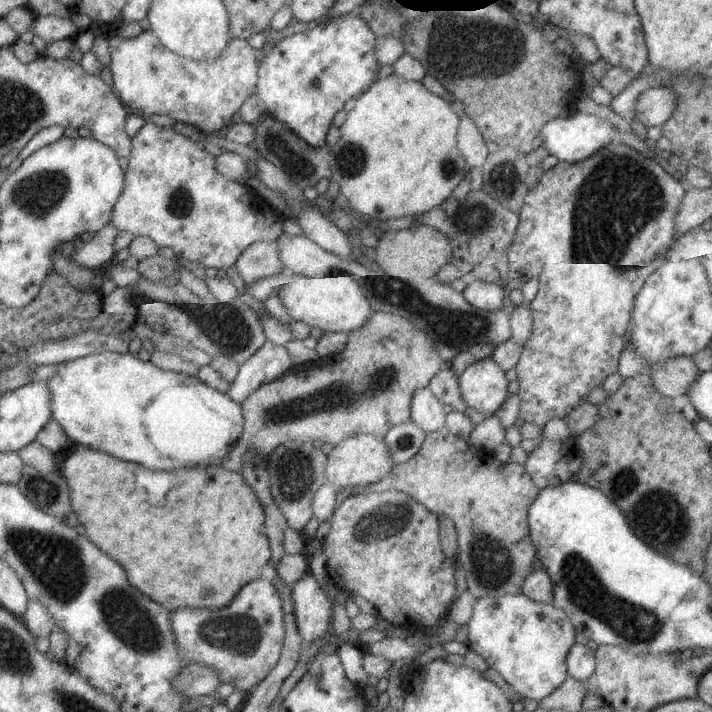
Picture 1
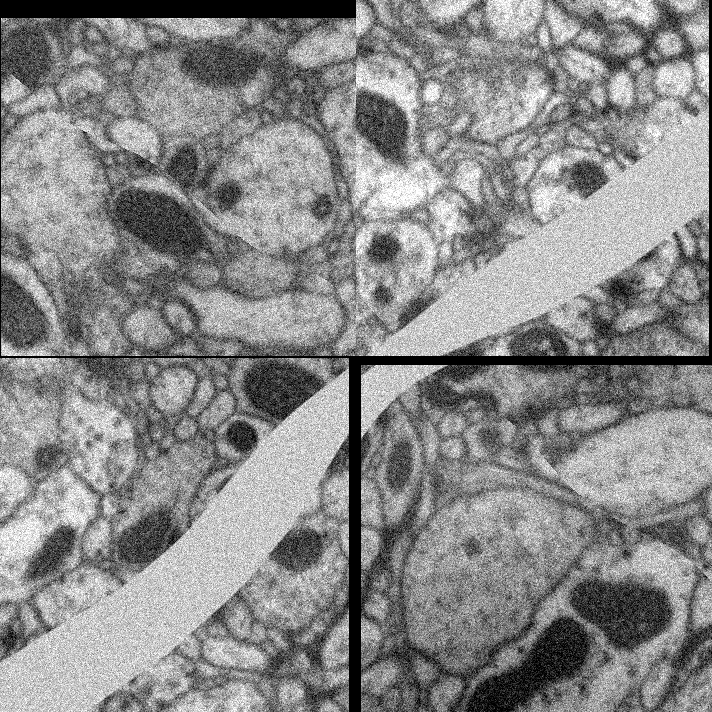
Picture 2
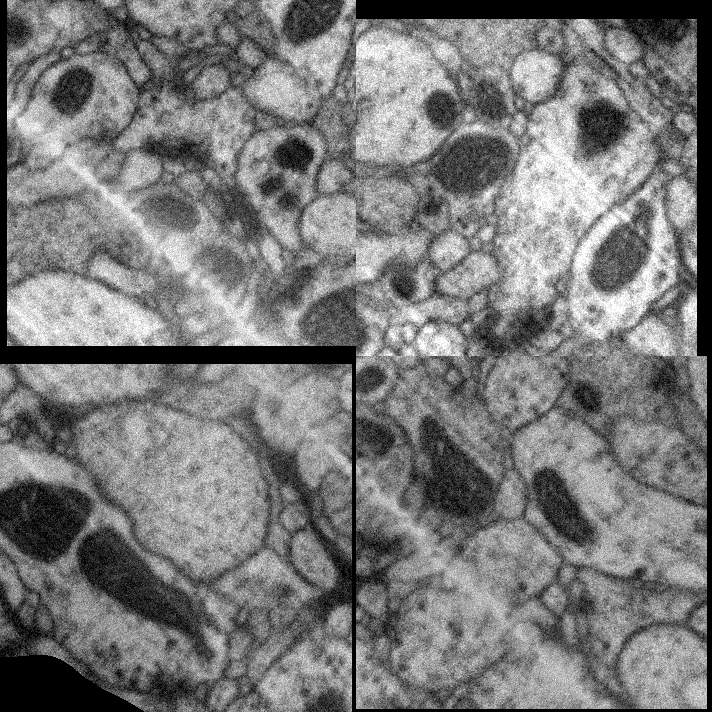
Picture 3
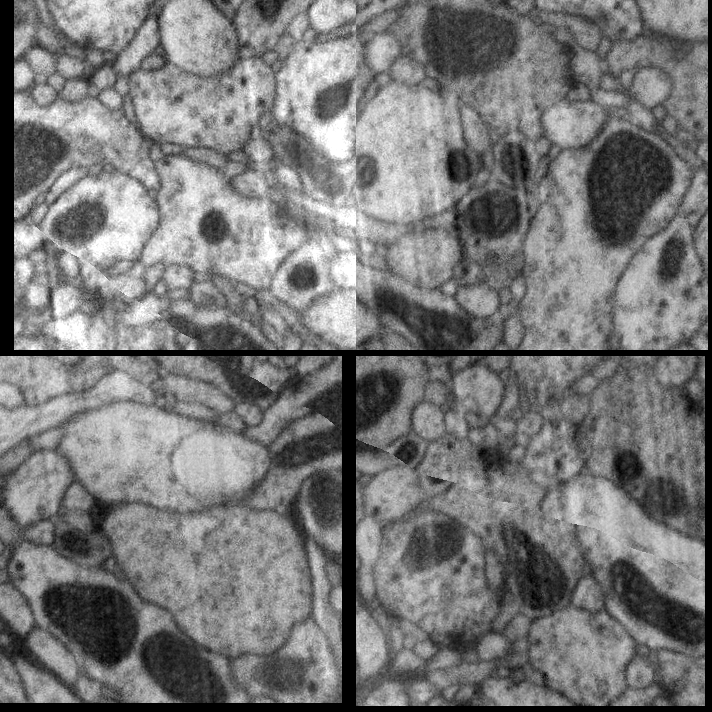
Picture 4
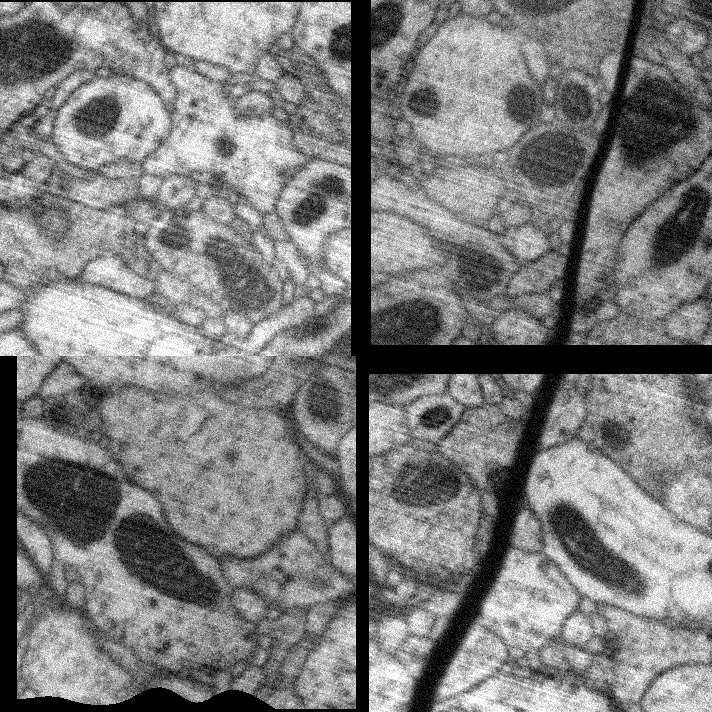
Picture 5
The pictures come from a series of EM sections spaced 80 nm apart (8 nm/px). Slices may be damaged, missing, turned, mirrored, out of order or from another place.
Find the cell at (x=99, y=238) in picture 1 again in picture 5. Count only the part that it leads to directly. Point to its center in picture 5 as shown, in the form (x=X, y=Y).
(x=100, y=193)

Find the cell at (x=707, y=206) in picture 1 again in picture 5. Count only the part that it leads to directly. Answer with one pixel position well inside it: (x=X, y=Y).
(x=673, y=250)

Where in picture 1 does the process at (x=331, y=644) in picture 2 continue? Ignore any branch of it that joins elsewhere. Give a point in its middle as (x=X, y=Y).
(x=310, y=605)

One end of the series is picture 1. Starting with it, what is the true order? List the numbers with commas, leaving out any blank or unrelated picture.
1, 4, 5, 3, 2

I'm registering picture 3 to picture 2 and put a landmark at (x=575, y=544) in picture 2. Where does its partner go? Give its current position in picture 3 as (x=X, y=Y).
(x=98, y=453)

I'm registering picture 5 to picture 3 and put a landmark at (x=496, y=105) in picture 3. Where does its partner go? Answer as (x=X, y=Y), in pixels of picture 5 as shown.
(x=577, y=102)

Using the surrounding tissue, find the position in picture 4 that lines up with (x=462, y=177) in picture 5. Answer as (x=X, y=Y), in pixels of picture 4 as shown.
(x=410, y=246)

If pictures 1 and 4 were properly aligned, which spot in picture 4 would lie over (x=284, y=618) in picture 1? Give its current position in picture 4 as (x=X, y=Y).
(x=333, y=651)

